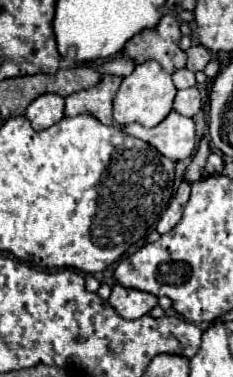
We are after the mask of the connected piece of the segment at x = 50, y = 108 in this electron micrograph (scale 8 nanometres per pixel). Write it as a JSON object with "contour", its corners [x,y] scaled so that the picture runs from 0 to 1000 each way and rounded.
{"contour":[[[176,249],[159,265],[142,265],[107,297],[124,302],[133,334],[150,345],[202,345],[253,318],[270,318],[279,292],[279,260],[253,249]]]}

